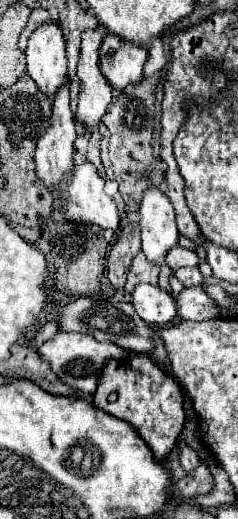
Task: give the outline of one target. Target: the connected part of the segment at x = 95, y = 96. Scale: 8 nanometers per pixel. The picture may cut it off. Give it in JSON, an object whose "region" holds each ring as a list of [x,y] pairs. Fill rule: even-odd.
{"region":[[[104,27],[86,31],[82,35],[82,47],[80,47],[80,61],[78,61],[80,101],[76,109],[76,121],[88,131],[94,131],[94,127],[102,121],[112,99],[110,95],[112,89],[108,87],[104,75],[100,75],[98,67],[98,49],[102,37]]]}

